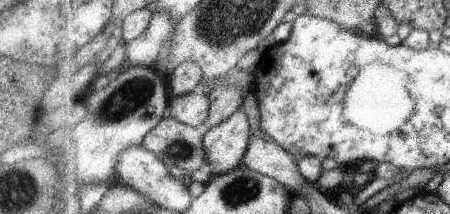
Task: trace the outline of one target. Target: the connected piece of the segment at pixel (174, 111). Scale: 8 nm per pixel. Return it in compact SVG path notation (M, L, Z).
M193 91L170 99L171 116L179 122L198 128L210 114L209 94Z

